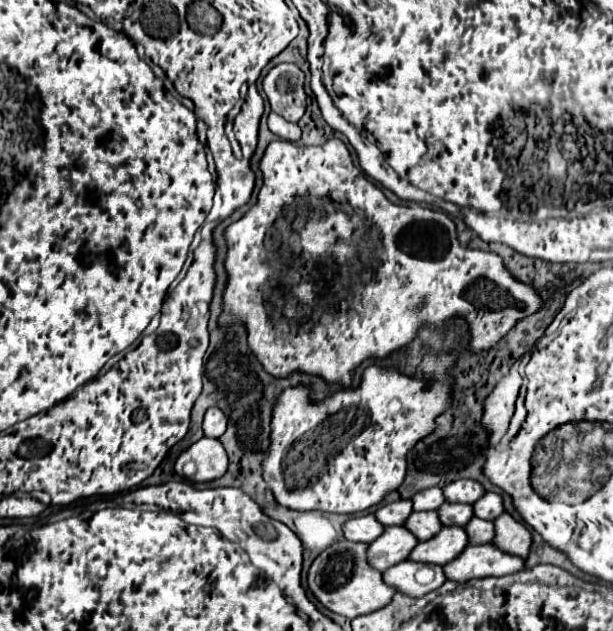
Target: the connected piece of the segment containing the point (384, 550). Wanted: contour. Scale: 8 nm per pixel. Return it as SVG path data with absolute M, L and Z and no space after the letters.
M385 527L383 535L377 537L369 545L369 551L367 551L369 563L375 569L385 571L385 569L397 565L399 561L405 561L417 543L419 543L417 537L413 537L413 533L409 533L409 529Z

